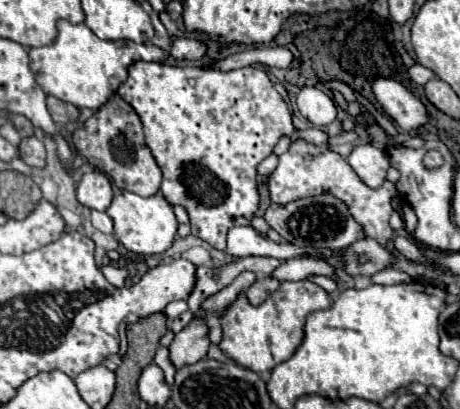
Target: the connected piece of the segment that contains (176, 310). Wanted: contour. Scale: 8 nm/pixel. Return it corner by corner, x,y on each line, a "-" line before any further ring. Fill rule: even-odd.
177,300
177,302
171,302
171,304
165,308
165,316
167,316
169,320
173,320
173,318
177,318
179,314
187,312
187,310
189,310
187,302
185,302
185,300

